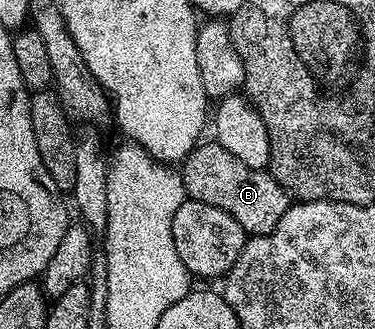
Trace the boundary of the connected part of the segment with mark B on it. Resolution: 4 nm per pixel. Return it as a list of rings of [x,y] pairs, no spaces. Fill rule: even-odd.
[[[215,140],[202,141],[180,163],[179,173],[186,195],[192,201],[211,204],[211,208],[223,208],[244,228],[246,235],[269,234],[283,220],[283,212],[291,205],[291,195],[276,182],[268,169],[247,168],[247,164],[235,160],[227,148]]]

